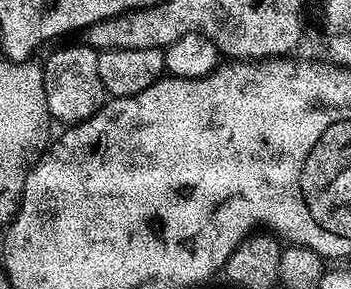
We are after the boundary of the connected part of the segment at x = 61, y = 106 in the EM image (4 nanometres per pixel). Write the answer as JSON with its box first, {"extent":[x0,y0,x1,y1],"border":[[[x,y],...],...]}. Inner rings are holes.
{"extent":[41,46,108,124],"border":[[[63,46],[41,62],[45,84],[45,104],[48,115],[62,124],[74,124],[89,120],[108,101],[107,89],[101,84],[101,72],[97,72],[99,51],[92,46]]]}

